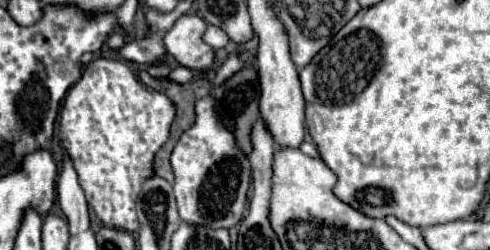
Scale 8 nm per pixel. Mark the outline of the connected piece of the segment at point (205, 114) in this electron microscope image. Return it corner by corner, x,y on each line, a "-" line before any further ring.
211,96
199,100
195,112
195,126
179,138
171,154
171,166
175,174
173,192
177,192
179,216
191,226
203,224
213,230
233,228
243,218
251,180
251,166
247,156
237,148
235,136
219,124

